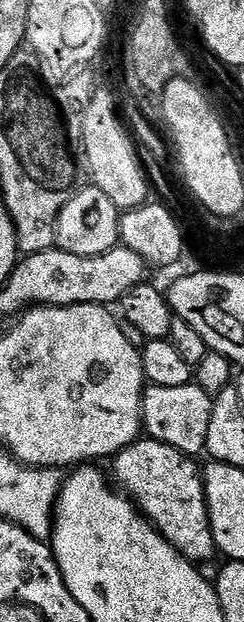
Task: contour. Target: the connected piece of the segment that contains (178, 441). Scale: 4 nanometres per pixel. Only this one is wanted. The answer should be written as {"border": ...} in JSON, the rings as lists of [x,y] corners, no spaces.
{"border":[[[195,381],[173,385],[171,389],[145,386],[142,417],[147,438],[162,441],[189,457],[199,456],[204,451],[206,433],[210,430],[212,400],[213,396],[208,395],[206,389],[199,387]]]}

